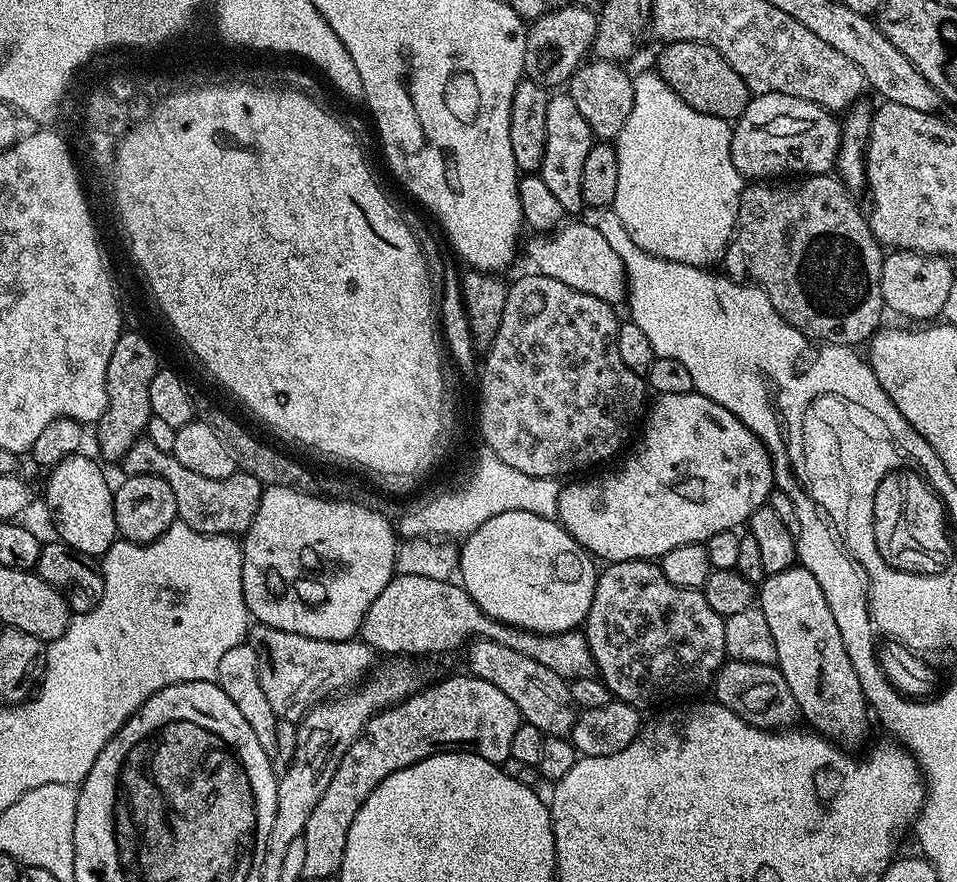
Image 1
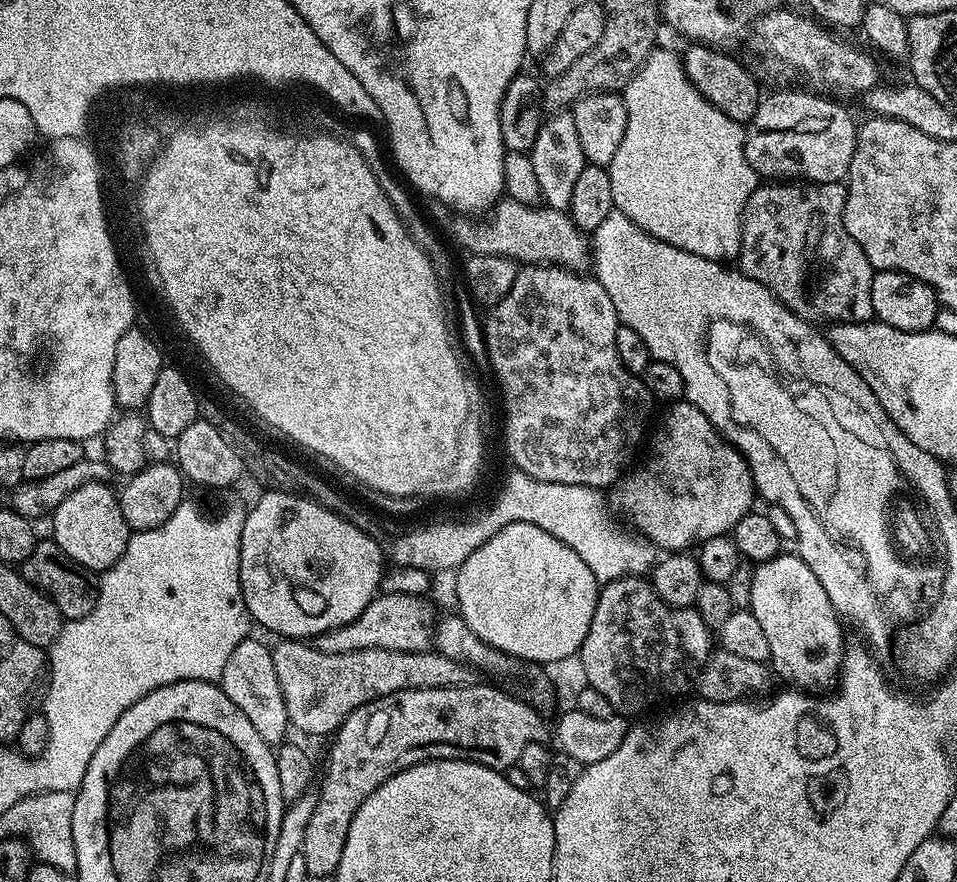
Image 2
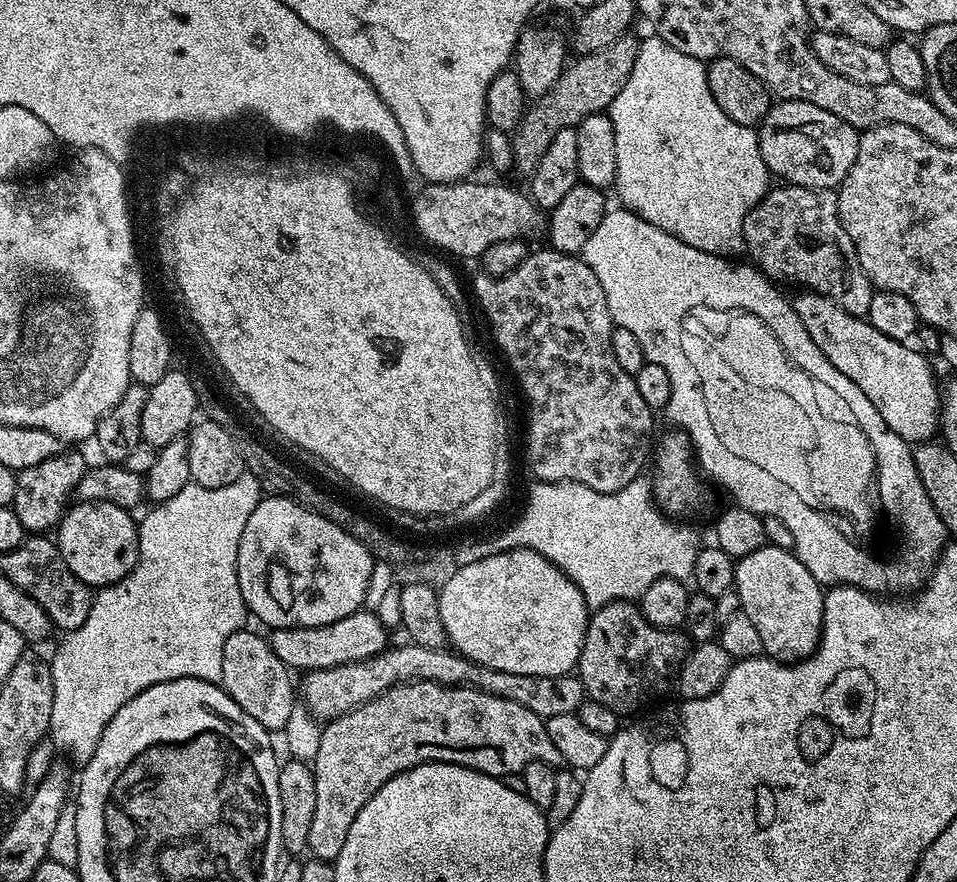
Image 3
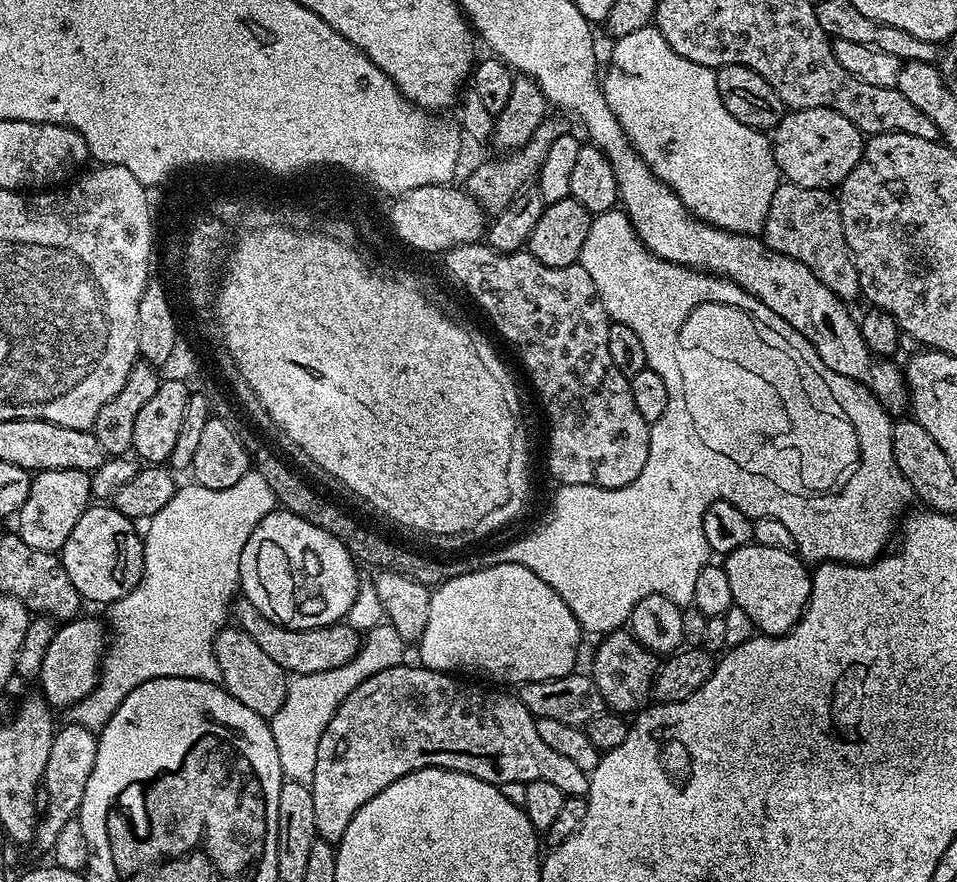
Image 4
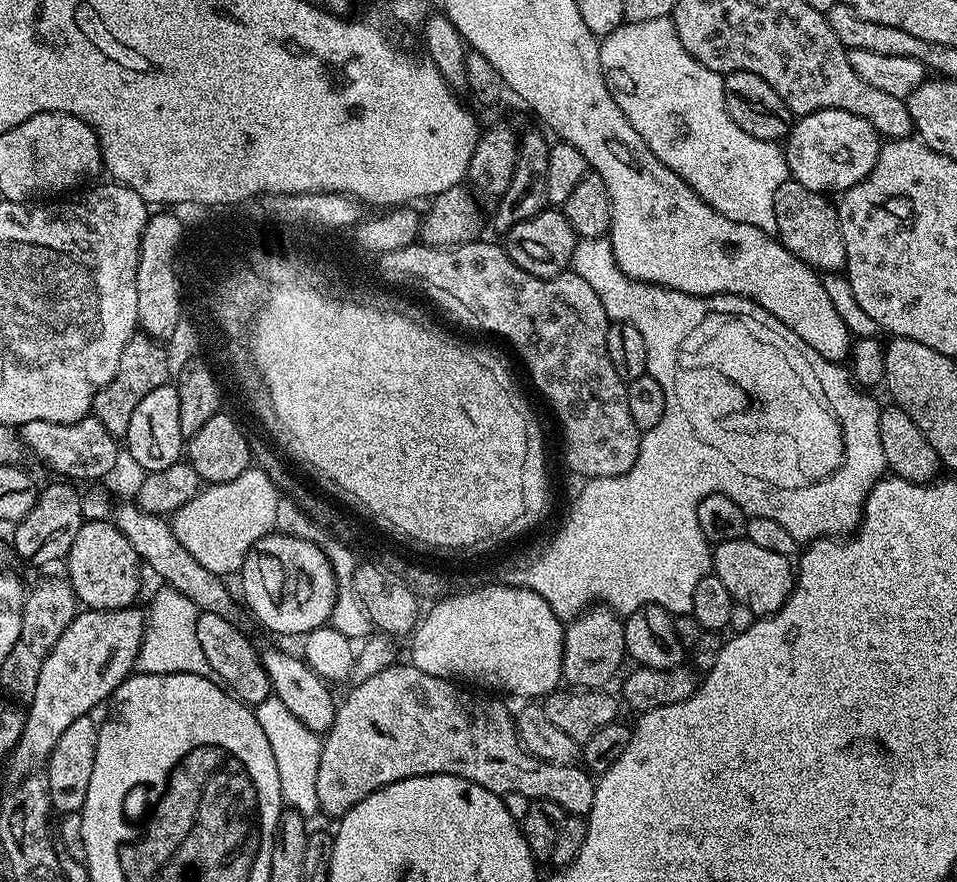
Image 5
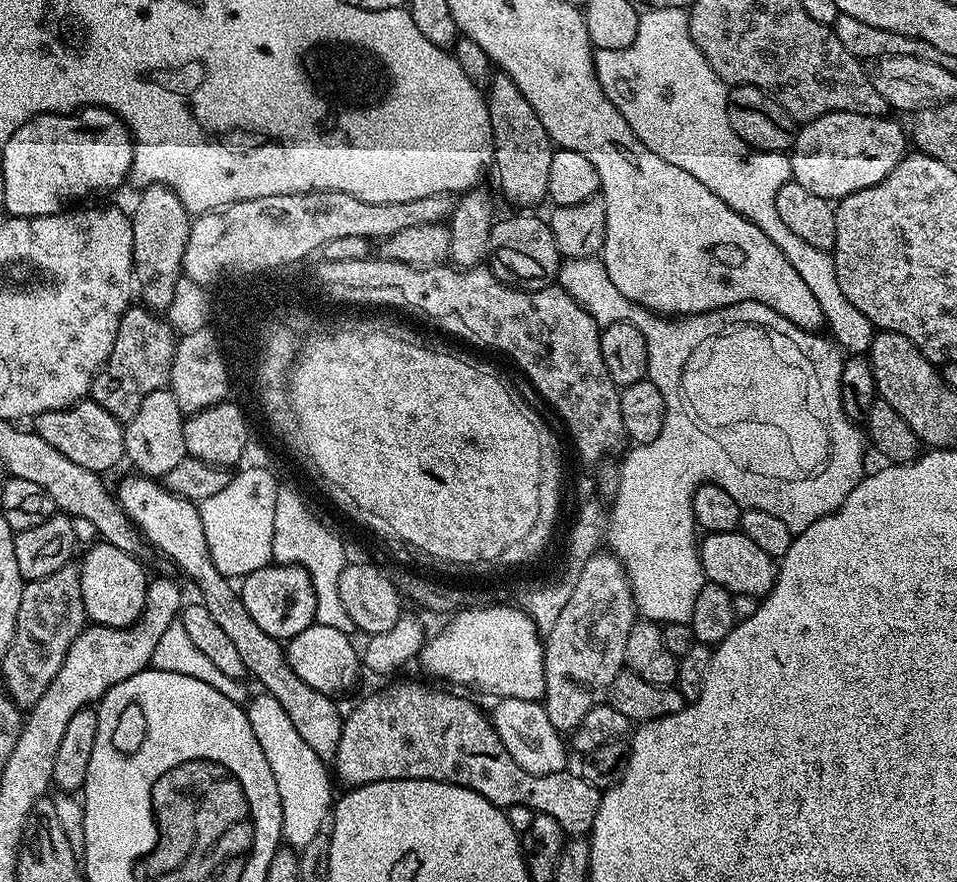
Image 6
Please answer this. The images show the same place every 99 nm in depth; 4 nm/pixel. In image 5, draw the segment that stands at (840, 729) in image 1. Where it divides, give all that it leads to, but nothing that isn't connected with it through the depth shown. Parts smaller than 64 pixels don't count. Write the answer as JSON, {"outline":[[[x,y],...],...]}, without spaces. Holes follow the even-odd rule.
{"outline":[[[745,539],[722,542],[715,545],[711,551],[711,571],[718,578],[722,578],[735,603],[750,606],[757,618],[770,616],[780,610],[792,592],[794,583],[794,564],[789,557],[754,546],[754,542]]]}

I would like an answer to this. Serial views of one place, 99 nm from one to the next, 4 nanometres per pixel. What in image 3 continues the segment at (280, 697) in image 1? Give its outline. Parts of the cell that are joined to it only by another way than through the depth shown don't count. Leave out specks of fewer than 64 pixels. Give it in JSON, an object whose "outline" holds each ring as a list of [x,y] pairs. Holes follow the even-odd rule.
{"outline":[[[404,642],[401,648],[389,646],[379,656],[371,656],[362,662],[350,662],[346,666],[334,666],[326,670],[314,670],[303,673],[298,684],[298,696],[303,707],[317,721],[337,720],[342,714],[354,710],[359,704],[365,704],[387,692],[389,688],[397,688],[399,684],[407,684],[417,680],[434,682],[451,688],[476,688],[486,694],[494,694],[498,698],[510,698],[510,702],[518,702],[518,706],[526,706],[534,714],[544,720],[554,718],[554,714],[576,713],[580,704],[586,699],[584,683],[579,675],[567,676],[535,676],[534,674],[506,674],[502,670],[494,670],[490,666],[482,666],[473,660],[467,660],[455,650],[447,647],[431,648]]]}

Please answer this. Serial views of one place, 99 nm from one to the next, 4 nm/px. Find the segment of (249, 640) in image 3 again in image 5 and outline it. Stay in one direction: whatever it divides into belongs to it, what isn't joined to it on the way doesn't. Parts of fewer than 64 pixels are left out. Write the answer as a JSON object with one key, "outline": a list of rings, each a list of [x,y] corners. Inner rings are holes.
{"outline":[[[200,612],[196,617],[198,642],[202,642],[202,654],[206,654],[206,662],[210,662],[210,666],[214,666],[214,670],[222,678],[223,687],[231,692],[240,703],[255,706],[273,695],[272,683],[260,661],[260,652],[240,633],[238,625],[239,623],[222,618],[219,614],[209,612]]]}

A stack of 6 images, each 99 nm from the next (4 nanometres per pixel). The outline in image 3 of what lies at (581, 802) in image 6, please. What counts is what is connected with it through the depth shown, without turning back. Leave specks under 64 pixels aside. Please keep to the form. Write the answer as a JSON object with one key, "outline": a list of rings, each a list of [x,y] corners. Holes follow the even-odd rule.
{"outline":[[[425,680],[399,684],[323,725],[318,754],[312,764],[315,805],[307,851],[317,860],[335,862],[338,854],[342,854],[354,818],[358,818],[358,810],[362,810],[390,778],[420,764],[460,764],[487,776],[503,778],[515,772],[523,773],[524,767],[535,760],[553,766],[561,763],[558,749],[550,742],[550,734],[546,734],[544,720],[526,710],[526,706],[518,706],[518,702],[510,702],[510,698],[498,698],[476,688],[451,688]]]}

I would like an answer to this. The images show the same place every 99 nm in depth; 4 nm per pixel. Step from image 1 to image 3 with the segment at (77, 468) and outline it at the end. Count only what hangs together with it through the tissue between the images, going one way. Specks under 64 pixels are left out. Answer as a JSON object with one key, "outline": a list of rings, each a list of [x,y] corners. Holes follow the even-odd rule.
{"outline":[[[76,502],[65,511],[54,539],[66,566],[93,590],[109,588],[134,570],[140,559],[140,534],[133,513],[110,502]]]}

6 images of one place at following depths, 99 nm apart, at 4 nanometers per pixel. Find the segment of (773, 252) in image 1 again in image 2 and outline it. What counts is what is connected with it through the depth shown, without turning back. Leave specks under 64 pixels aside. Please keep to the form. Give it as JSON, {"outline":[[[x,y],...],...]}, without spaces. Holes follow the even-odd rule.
{"outline":[[[764,182],[756,187],[754,194],[748,196],[748,201],[744,207],[744,217],[740,220],[740,255],[738,257],[739,271],[745,276],[754,278],[762,282],[772,293],[791,310],[795,316],[809,322],[821,322],[825,320],[825,325],[834,324],[867,324],[873,319],[871,306],[871,280],[874,273],[872,264],[866,258],[862,246],[850,238],[850,234],[844,225],[844,197],[846,188],[843,183],[838,184],[813,184],[811,182]]]}

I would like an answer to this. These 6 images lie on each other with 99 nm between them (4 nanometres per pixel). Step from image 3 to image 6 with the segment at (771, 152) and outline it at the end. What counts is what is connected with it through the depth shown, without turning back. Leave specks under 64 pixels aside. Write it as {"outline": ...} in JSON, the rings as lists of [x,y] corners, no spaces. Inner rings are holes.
{"outline":[[[831,112],[807,121],[797,131],[796,141],[790,150],[792,180],[806,186],[810,194],[818,194],[823,200],[829,202],[839,202],[844,196],[854,194],[858,190],[866,190],[882,182],[882,178],[886,178],[886,174],[890,174],[894,166],[898,166],[898,162],[910,148],[906,128],[903,128],[898,121],[888,119],[887,115],[867,116],[849,112]]]}

